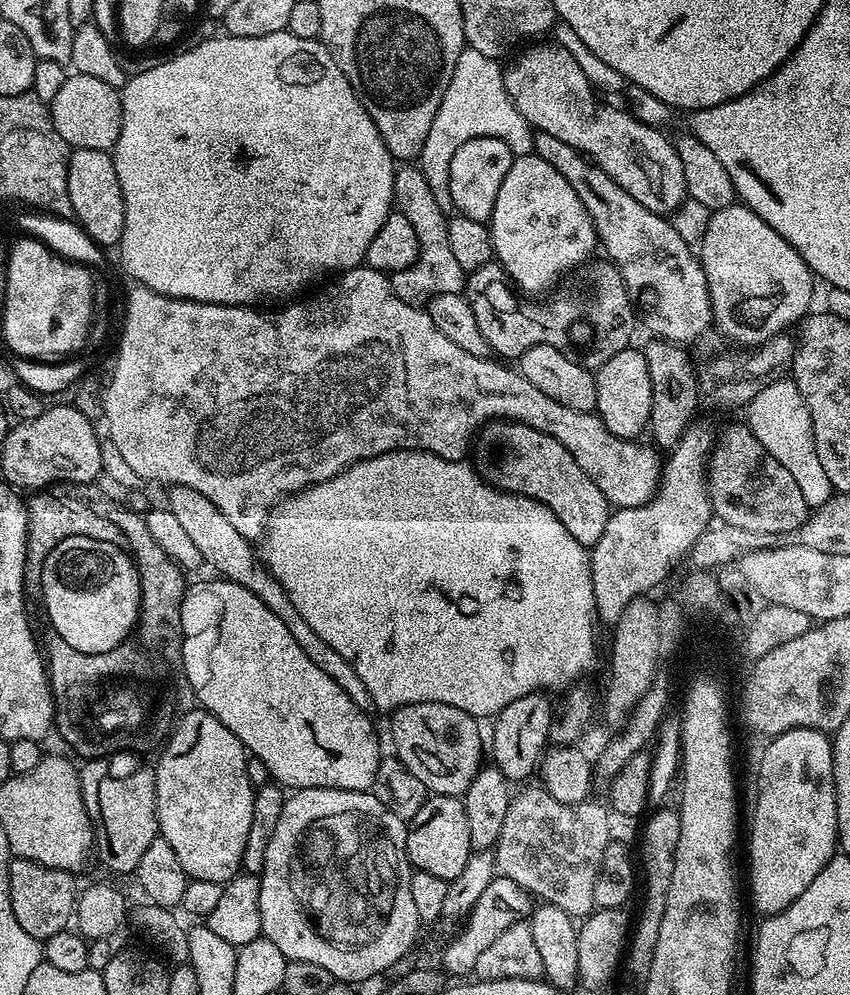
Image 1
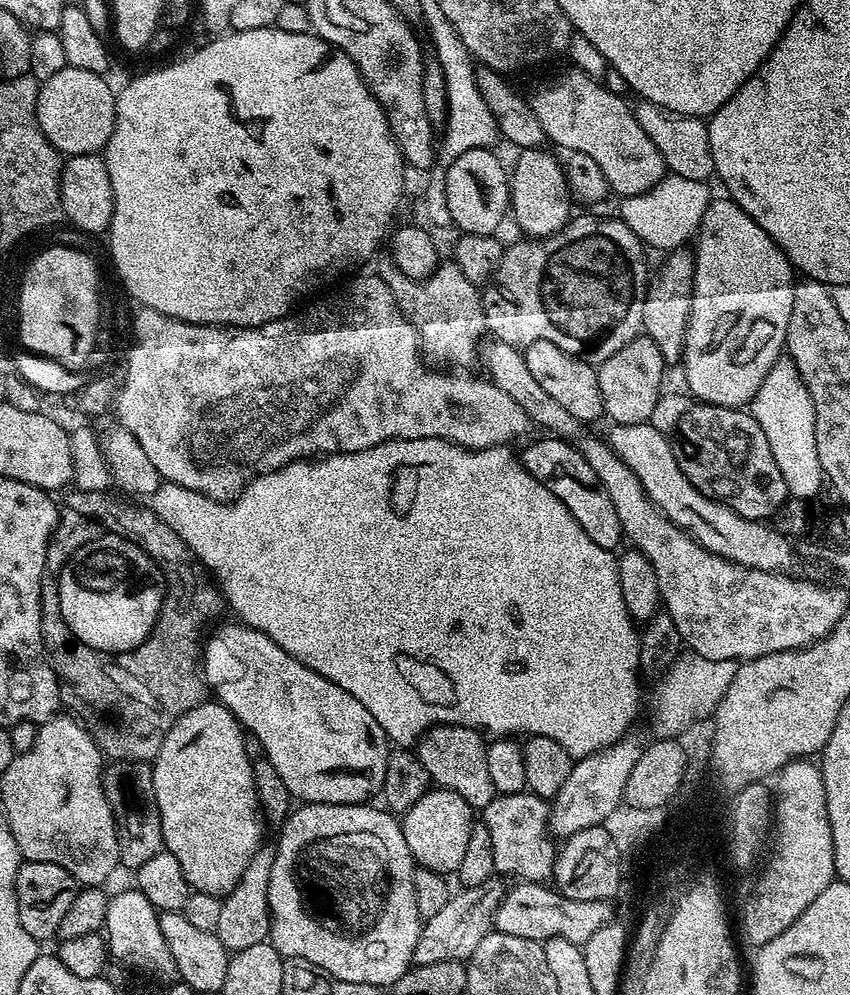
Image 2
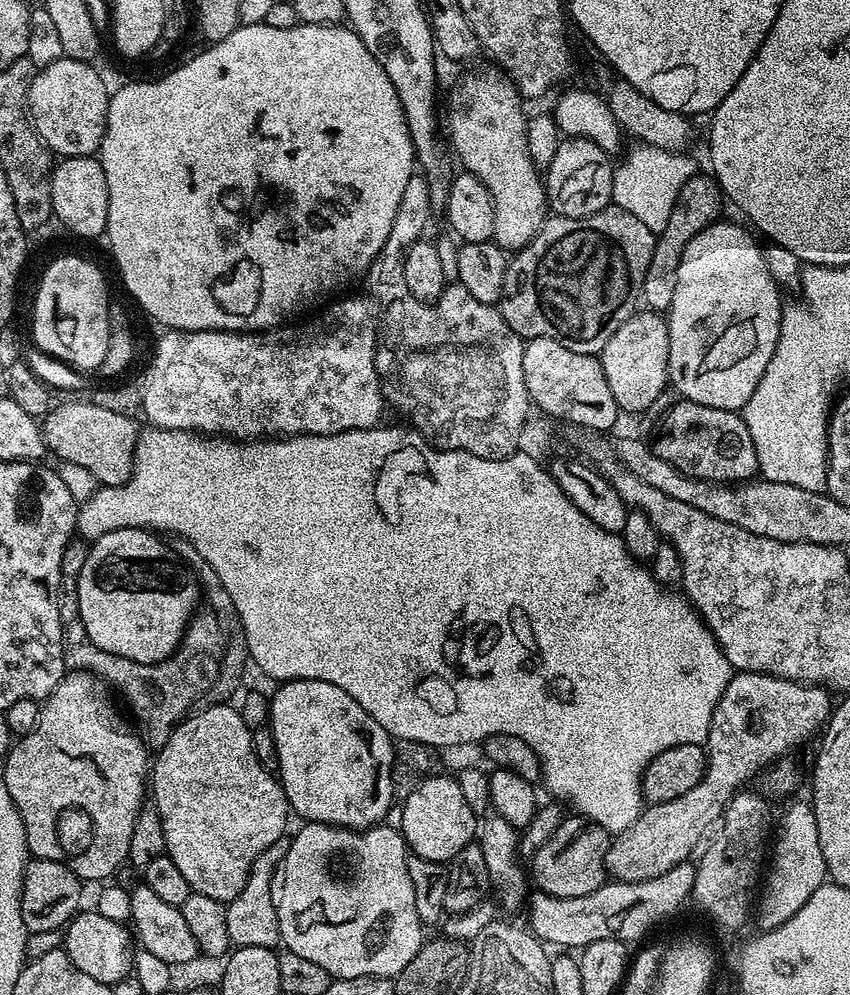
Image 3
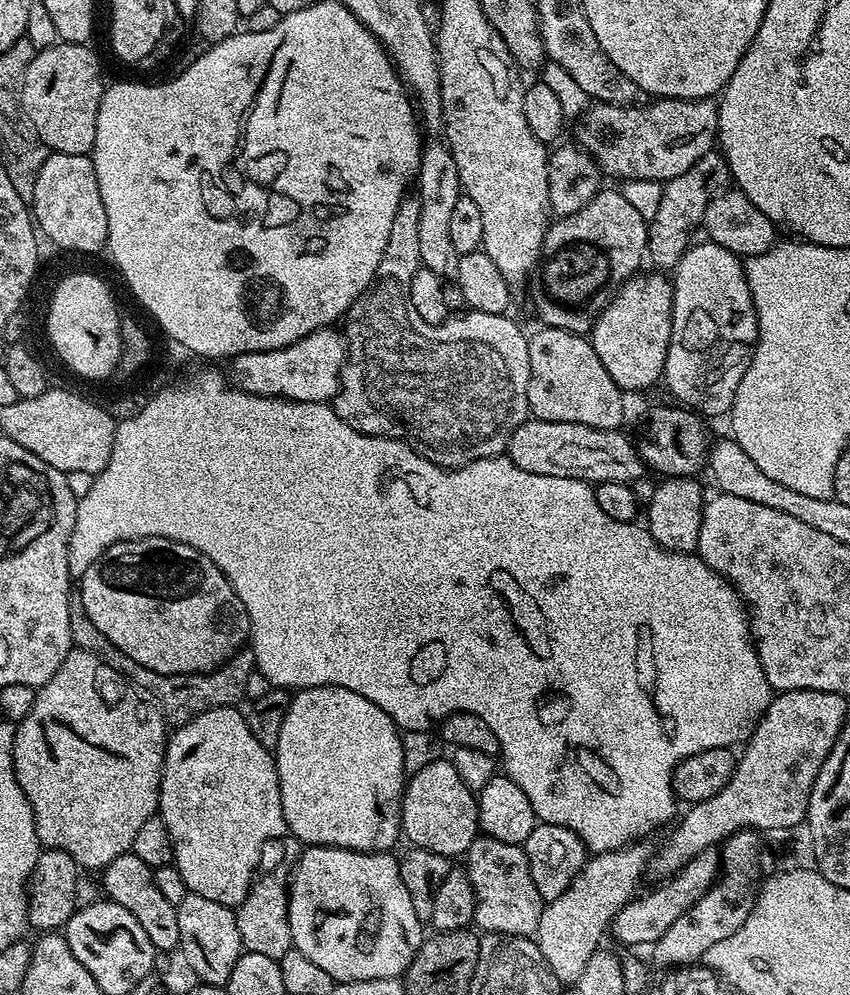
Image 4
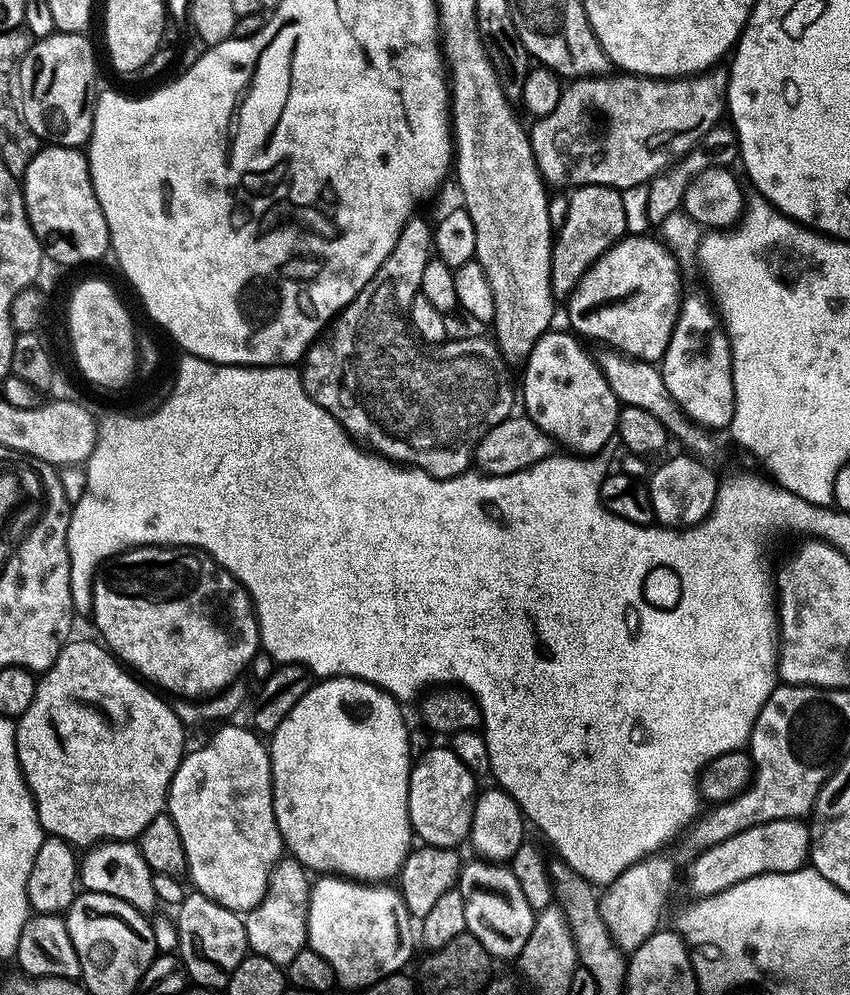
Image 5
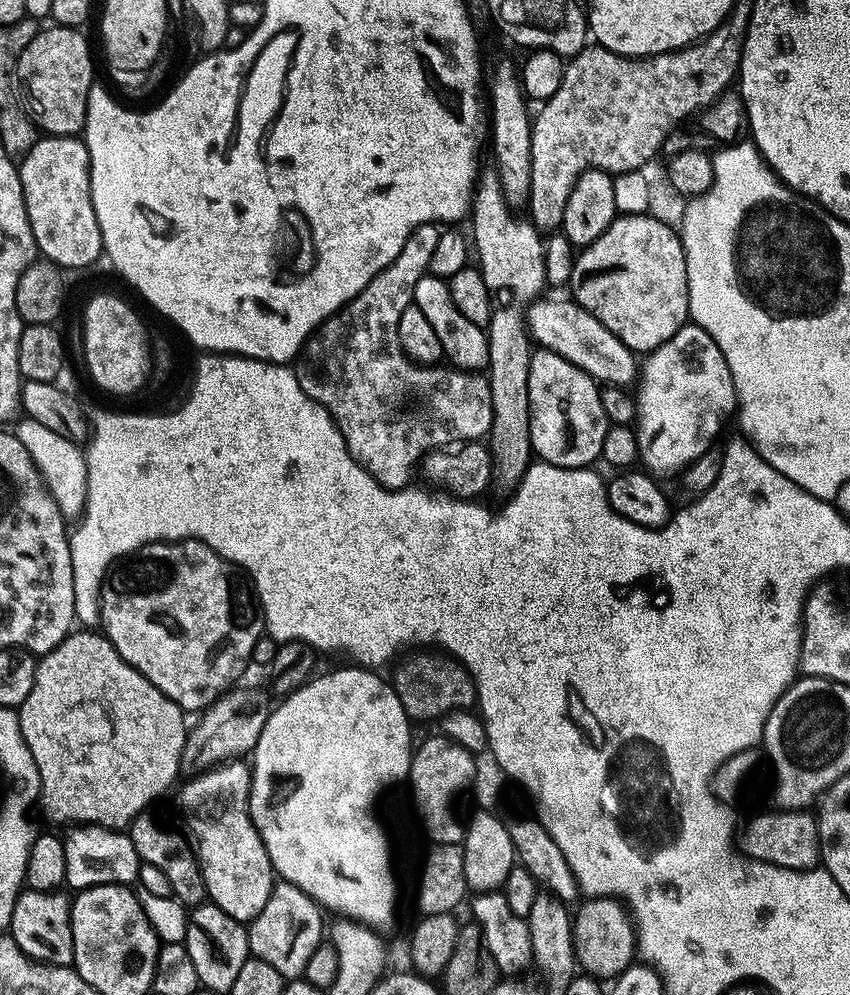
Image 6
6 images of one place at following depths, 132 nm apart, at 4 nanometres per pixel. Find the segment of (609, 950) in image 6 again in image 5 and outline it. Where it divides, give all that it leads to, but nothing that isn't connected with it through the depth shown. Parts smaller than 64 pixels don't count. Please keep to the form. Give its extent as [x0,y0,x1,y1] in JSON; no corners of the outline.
[600,854,676,954]

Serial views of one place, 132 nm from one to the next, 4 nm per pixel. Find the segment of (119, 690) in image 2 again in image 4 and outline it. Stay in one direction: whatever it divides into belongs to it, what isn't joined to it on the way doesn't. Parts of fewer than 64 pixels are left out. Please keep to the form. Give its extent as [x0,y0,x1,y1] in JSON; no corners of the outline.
[70,602,257,726]

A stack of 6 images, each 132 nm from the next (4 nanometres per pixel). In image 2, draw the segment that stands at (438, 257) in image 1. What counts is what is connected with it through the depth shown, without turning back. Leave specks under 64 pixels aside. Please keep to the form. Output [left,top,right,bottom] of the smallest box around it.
[374,258,486,366]

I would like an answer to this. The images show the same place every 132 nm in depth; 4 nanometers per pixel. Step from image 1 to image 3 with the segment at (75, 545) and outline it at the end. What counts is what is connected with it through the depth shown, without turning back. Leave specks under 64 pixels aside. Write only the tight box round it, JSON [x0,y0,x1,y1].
[78,528,202,664]

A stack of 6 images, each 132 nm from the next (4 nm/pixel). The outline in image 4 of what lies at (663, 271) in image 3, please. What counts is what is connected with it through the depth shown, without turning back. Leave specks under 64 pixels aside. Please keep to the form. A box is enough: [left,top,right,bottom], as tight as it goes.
[646,150,730,269]

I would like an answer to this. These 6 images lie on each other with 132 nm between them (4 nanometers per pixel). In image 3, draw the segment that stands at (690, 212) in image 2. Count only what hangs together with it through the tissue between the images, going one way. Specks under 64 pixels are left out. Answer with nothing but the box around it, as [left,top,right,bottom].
[611,142,697,234]

